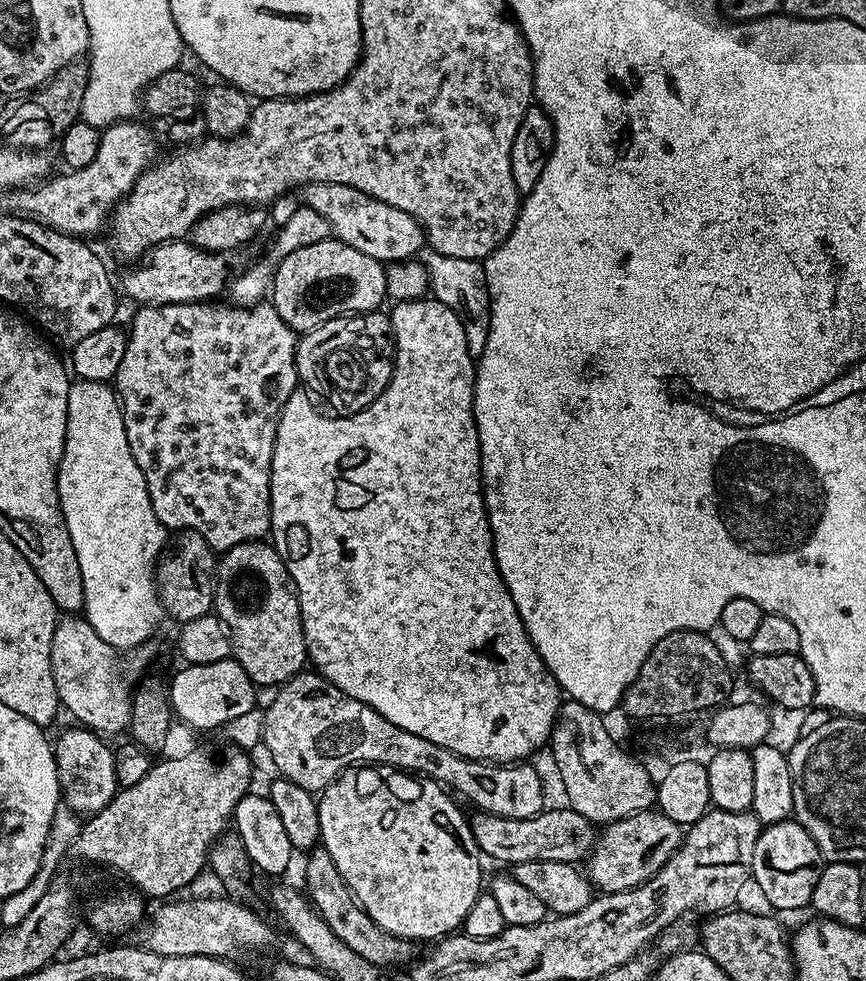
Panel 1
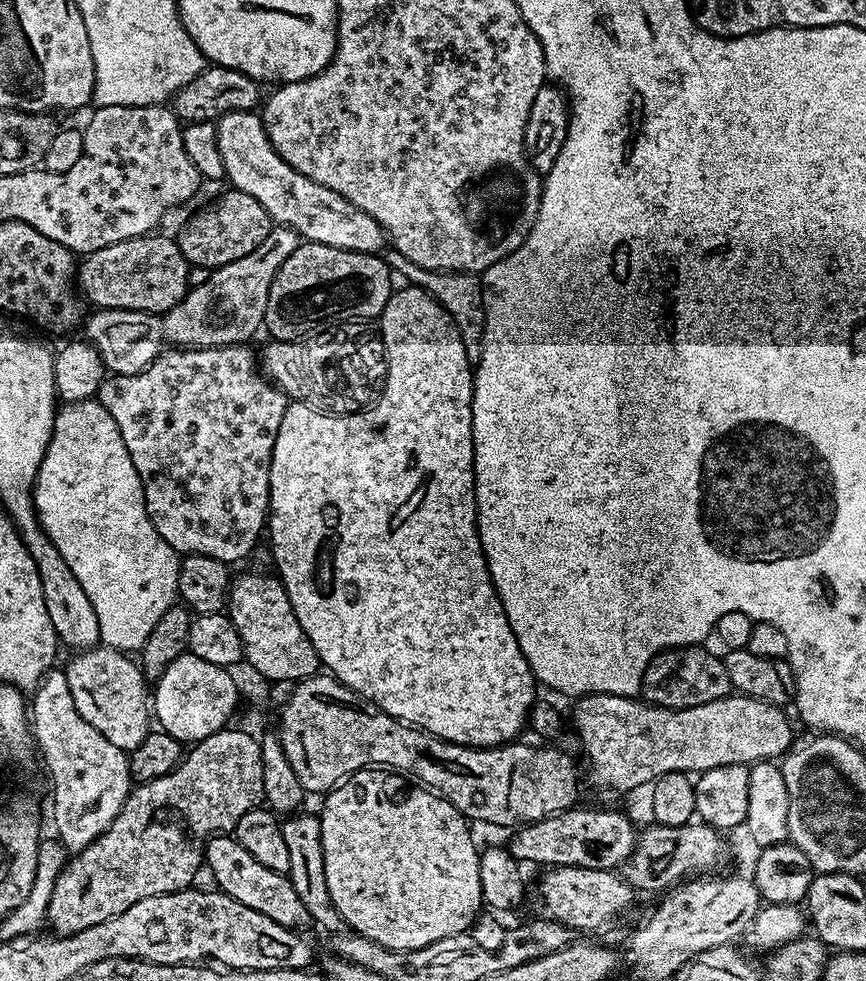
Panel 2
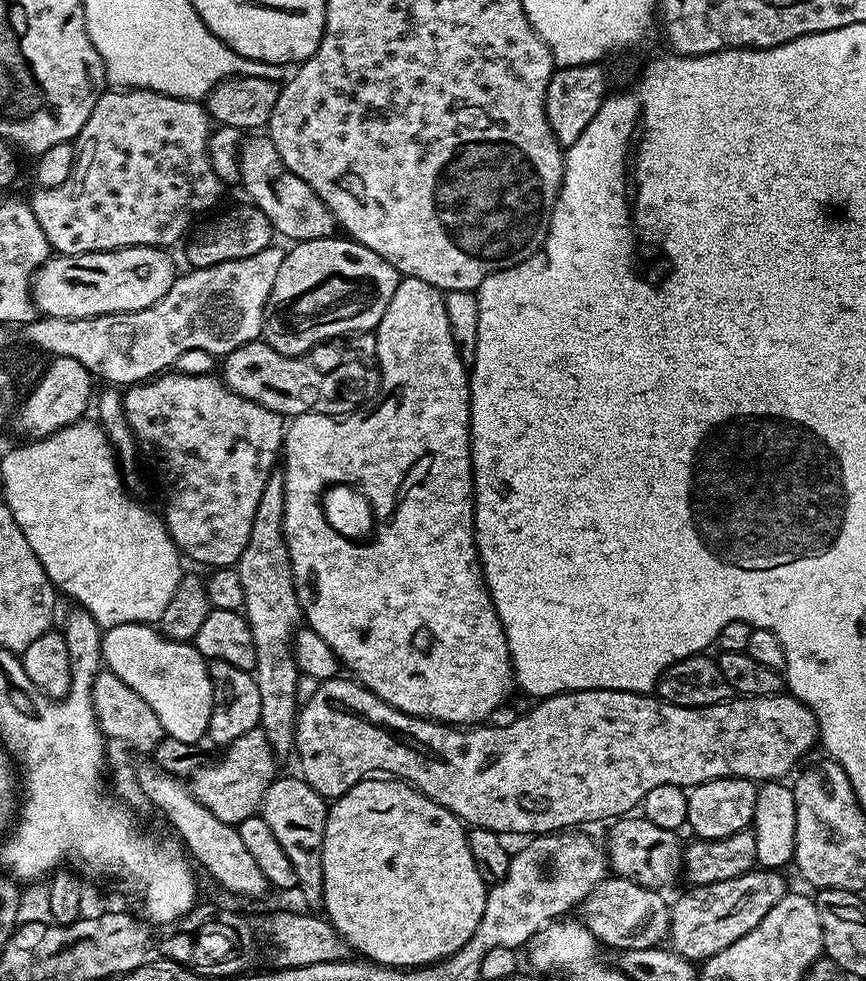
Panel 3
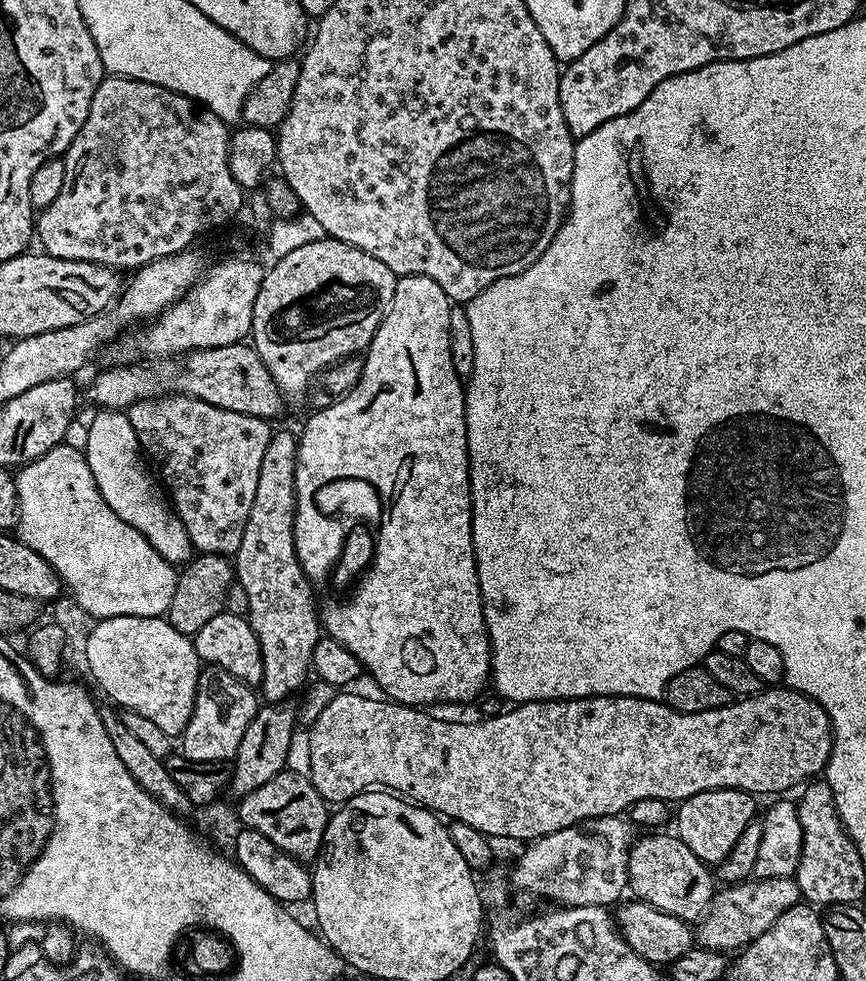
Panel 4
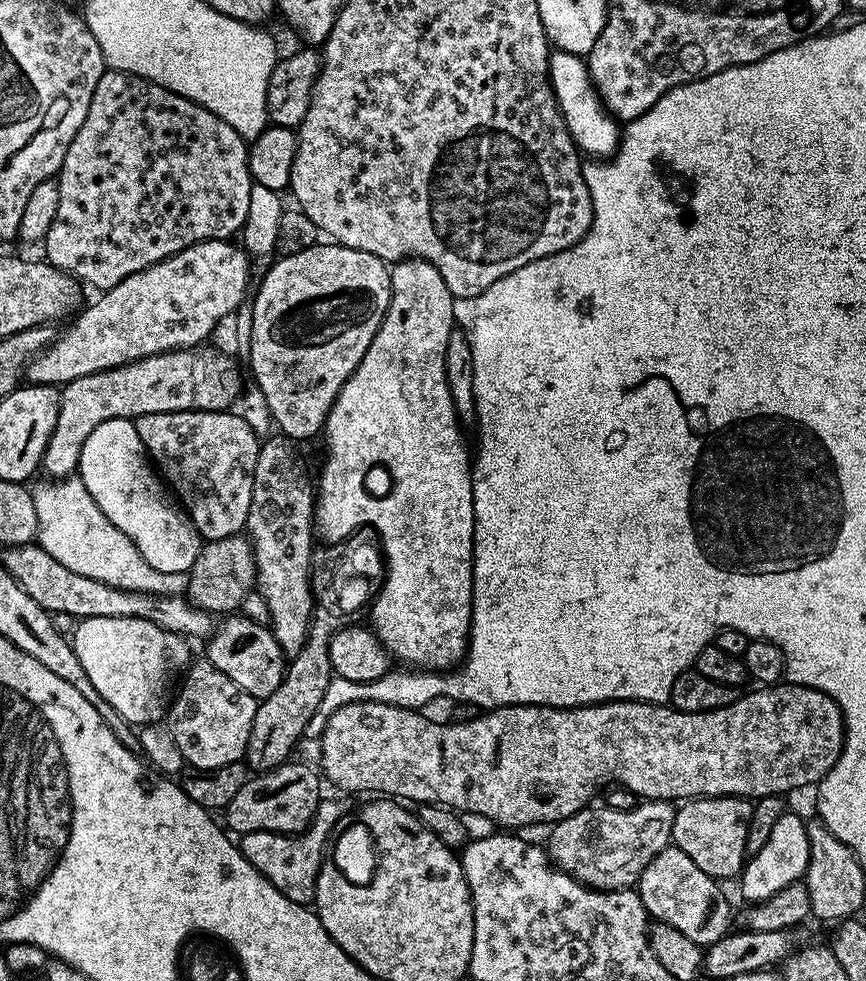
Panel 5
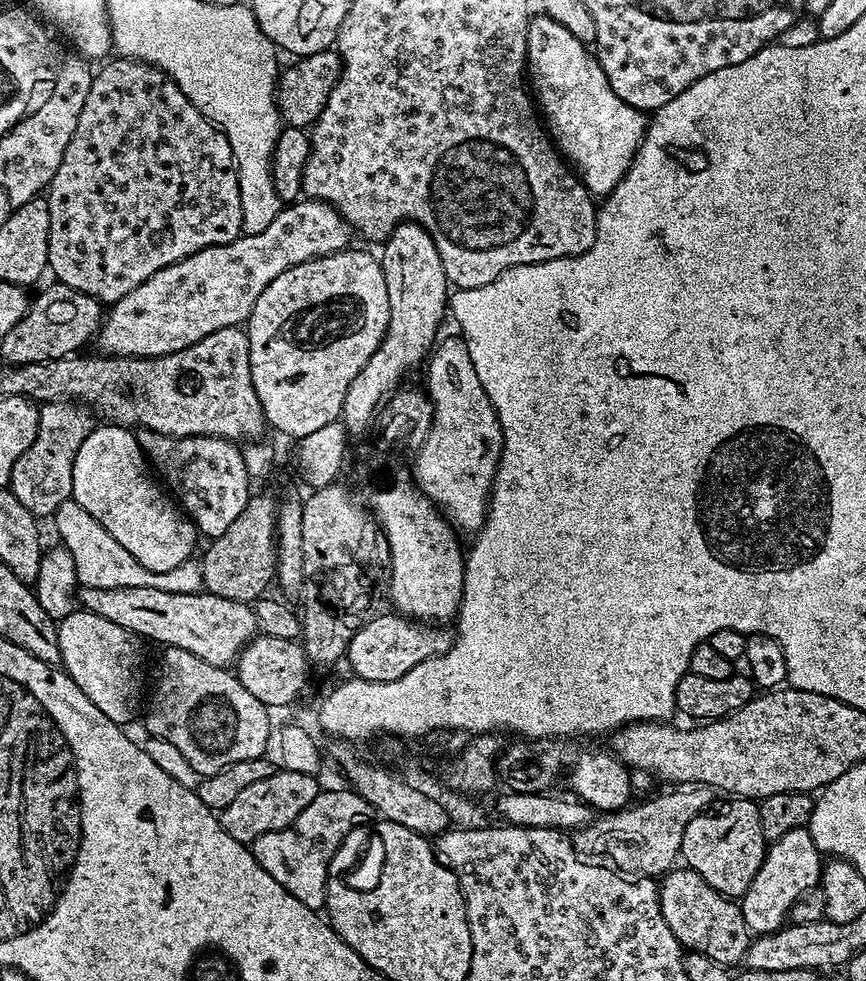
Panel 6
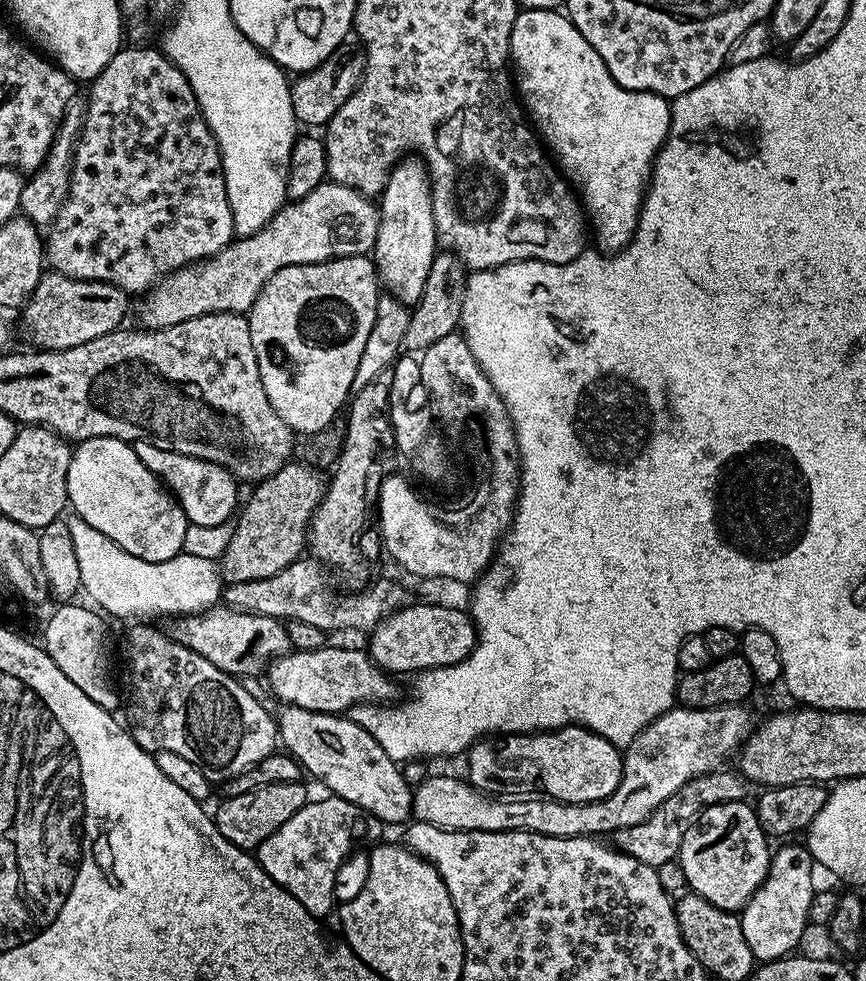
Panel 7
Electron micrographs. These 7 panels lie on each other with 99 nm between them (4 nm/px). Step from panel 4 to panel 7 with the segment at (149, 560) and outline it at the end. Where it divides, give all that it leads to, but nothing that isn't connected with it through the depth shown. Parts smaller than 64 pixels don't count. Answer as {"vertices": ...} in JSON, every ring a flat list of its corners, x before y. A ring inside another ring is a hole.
{"vertices":[[71,515,67,524,74,540,81,587,106,614,129,620,150,618,148,616,152,614,193,616,215,607,223,595,223,576,213,557,210,559,185,550,164,563,150,563,122,550,122,546,80,516]]}

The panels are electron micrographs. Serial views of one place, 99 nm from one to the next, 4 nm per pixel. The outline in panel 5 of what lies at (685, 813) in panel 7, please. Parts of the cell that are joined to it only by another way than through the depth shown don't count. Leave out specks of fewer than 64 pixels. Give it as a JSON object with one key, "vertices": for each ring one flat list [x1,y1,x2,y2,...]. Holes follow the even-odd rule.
{"vertices":[[644,800,630,810,596,807,583,808,578,814,570,814,570,818,562,818,557,824,551,825,549,832,552,833,546,839,548,859,587,888,596,888,599,892,632,888,639,881,642,870,646,870,646,866,650,866,650,862,672,844,676,808,666,800]]}

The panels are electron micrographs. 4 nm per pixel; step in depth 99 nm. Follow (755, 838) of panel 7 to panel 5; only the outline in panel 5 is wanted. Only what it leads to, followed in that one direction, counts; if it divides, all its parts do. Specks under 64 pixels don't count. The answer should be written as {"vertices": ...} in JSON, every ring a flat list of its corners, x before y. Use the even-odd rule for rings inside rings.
{"vertices":[[706,796,681,803,676,808,672,844,680,848,705,874,710,874,717,882,725,882,739,877,743,872,748,851,748,827,752,817,753,801,739,796]]}

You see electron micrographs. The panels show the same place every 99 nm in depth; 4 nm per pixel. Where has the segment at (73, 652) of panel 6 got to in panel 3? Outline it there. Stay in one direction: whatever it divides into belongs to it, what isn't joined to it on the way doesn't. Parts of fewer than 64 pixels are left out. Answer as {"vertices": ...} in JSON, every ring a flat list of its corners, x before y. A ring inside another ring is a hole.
{"vertices":[[123,624,107,629,100,645,104,655,103,667,113,672,123,684,130,686,130,690,134,690,134,694,138,694,138,698,142,698,142,702,146,702,146,706,158,714,158,722,162,722,165,736,194,745,199,745,200,739,203,741,207,737,210,714,214,710,214,686,208,673,209,661,204,659,195,643,168,640,151,624]]}

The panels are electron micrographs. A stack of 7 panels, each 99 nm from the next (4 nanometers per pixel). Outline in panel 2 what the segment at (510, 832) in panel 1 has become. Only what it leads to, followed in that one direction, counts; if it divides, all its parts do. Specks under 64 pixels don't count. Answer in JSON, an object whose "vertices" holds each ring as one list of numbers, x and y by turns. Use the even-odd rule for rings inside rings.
{"vertices":[[573,806,567,808,564,812,558,812,554,816,547,816,545,820,535,820,533,824,526,824,520,827,517,827,515,831,511,833,512,841,506,844,506,847,509,852,511,852,512,857,516,860,523,862,525,865,528,864,548,864,544,866,555,866,557,868,606,868,609,870,616,870,623,866,626,861,630,858,630,854,634,850,636,845,636,838,638,835,638,828,635,828,626,817,623,816,620,812,610,812,606,808,580,808,581,806]]}

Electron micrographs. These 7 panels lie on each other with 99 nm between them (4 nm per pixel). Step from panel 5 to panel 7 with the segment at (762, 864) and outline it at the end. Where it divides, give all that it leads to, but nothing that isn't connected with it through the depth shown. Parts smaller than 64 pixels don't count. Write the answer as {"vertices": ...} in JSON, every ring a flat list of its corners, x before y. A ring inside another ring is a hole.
{"vertices":[[784,842,780,849,775,849,772,852,772,860,768,864,768,873,766,874,766,878,762,881,762,883,758,886,758,890,751,898,749,898,748,903,744,905,742,911,739,913,740,917,740,925,742,926,742,934,746,934,746,943,750,946,750,950,752,951,752,959,756,962,767,962,769,960,780,960,784,956,793,955,797,951,796,948,800,944,800,939,804,936,804,931,810,928,808,922,808,911,810,910,810,902,812,901,812,893,814,891,814,885,812,885,812,868,814,869,814,861,812,856,807,850,807,847,803,843,800,844,788,844,792,842]]}

